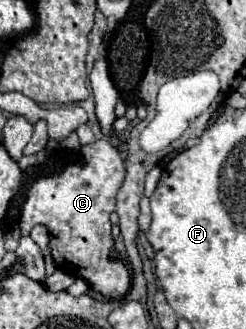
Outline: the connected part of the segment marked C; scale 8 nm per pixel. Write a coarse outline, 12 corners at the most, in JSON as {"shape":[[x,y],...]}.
{"shape":[[110,140],[32,184],[20,232],[56,268],[120,300],[110,214],[126,168]]}

